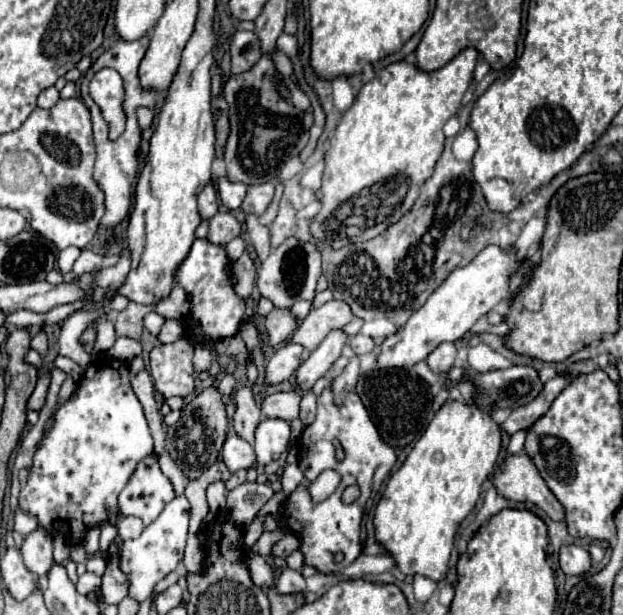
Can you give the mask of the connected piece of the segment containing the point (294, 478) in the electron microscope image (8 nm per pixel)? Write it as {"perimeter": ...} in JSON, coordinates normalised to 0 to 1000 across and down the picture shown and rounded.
{"perimeter":[[[469,753],[469,756],[459,756],[459,763],[456,763],[456,769],[453,769],[453,798],[459,802],[459,805],[465,805],[469,798],[472,798],[472,792],[478,792],[482,785],[488,785],[491,779],[488,779],[488,772],[485,772],[485,766],[482,766],[482,759],[475,756],[475,753]]]}

